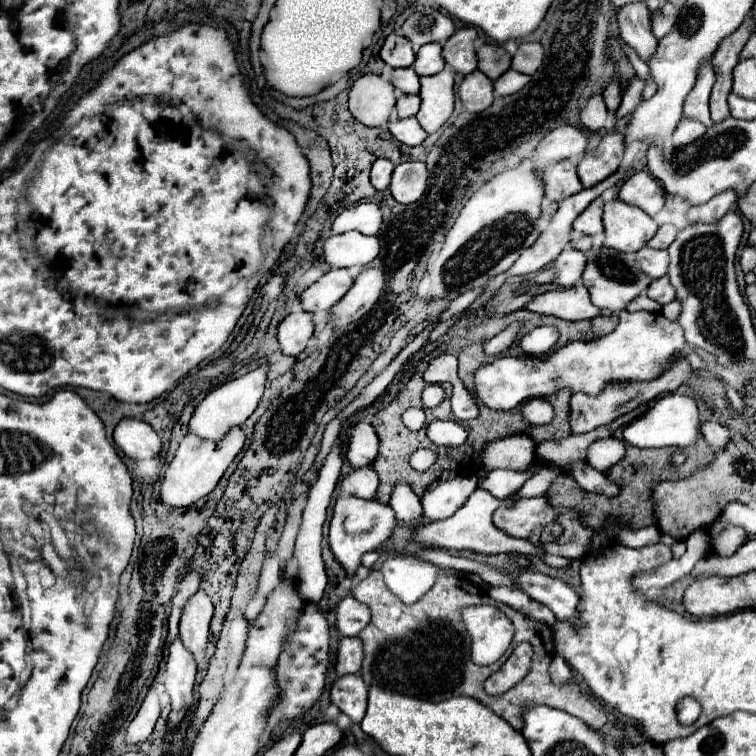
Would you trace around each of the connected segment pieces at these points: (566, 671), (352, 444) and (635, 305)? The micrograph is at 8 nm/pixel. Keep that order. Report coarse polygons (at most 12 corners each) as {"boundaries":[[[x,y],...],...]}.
{"boundaries":[[[560,656],[550,664],[550,679],[570,683],[570,665]],[[368,421],[348,433],[352,469],[378,457],[378,435]],[[638,295],[628,311],[660,311],[662,305],[648,295]]]}

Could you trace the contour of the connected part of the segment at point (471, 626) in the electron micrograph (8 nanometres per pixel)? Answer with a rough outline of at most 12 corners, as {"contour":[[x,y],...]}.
{"contour":[[492,605],[466,607],[472,661],[496,663],[512,621]]}

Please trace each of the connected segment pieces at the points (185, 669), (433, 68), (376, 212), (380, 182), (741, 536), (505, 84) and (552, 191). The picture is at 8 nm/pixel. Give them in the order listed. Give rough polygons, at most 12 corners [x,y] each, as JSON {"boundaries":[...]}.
{"boundaries":[[[176,637],[164,683],[172,699],[170,729],[192,703],[196,661]],[[440,43],[420,47],[414,61],[418,75],[436,75],[444,67]],[[364,201],[342,211],[334,233],[360,231],[376,235],[382,213],[376,203]],[[376,159],[370,181],[378,191],[388,189],[394,163]],[[726,527],[710,539],[716,555],[734,555],[748,541],[742,527]],[[508,69],[496,79],[496,95],[512,95],[528,81],[528,75]],[[560,161],[544,171],[544,195],[564,201],[582,183],[572,161]]]}

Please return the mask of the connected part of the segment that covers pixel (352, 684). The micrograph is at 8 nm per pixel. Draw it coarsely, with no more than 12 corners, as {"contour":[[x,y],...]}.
{"contour":[[360,673],[338,677],[330,701],[354,723],[366,715]]}

